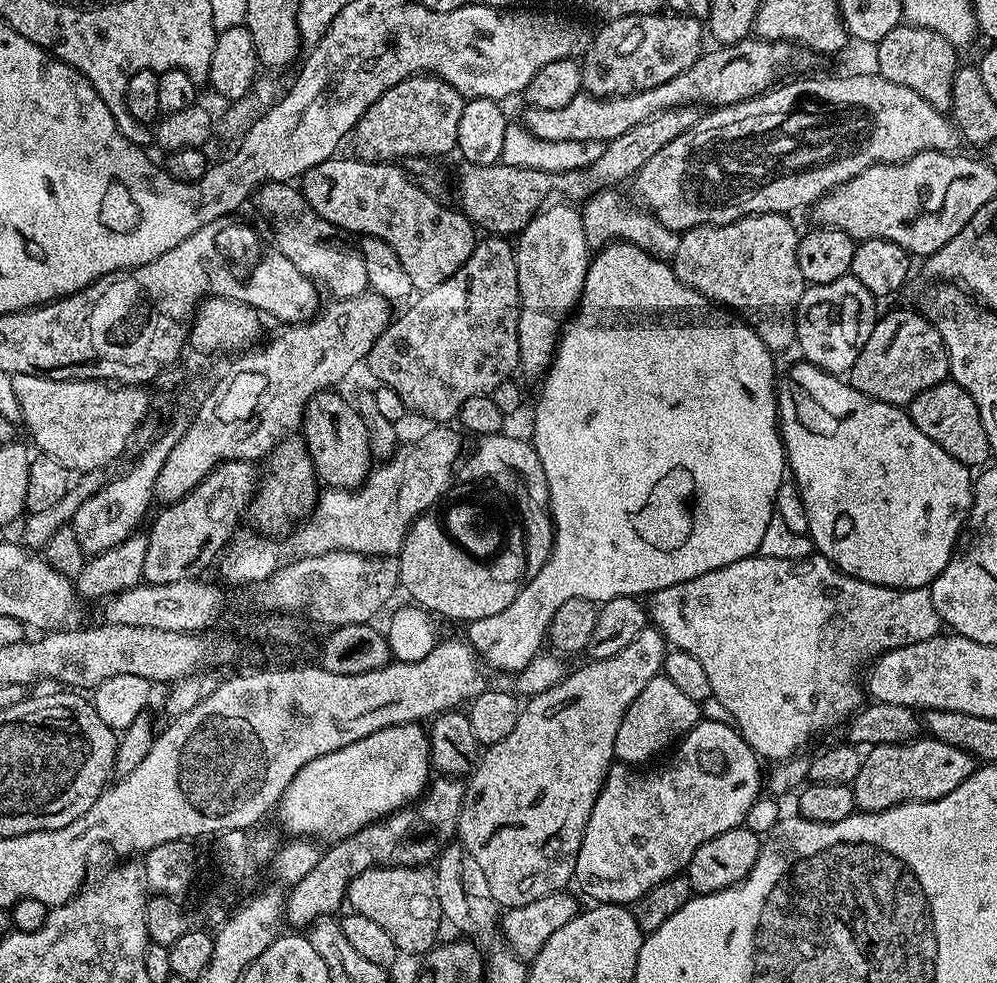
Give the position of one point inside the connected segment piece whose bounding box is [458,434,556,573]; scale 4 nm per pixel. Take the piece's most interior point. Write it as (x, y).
(515, 464)

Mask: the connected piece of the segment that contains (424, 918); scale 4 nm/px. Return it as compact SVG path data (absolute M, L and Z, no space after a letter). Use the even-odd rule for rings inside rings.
M431 867L419 868L371 868L348 887L346 904L355 915L371 918L390 939L394 941L397 953L409 952L417 958L423 957L436 947L442 925L442 913L436 889L436 873Z

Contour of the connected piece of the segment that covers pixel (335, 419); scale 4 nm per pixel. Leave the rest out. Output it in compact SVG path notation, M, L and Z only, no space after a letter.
M336 390L315 392L308 400L304 408L302 439L308 447L319 483L328 488L358 488L374 467L366 426L355 407L349 401L347 404Z

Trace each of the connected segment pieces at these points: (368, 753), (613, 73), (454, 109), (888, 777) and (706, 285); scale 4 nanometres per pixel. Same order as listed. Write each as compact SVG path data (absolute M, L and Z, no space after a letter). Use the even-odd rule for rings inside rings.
M419 723L386 726L342 750L306 762L286 786L274 817L292 838L335 842L420 799L430 783L428 734Z
M645 14L643 16L620 16L616 20L607 21L603 25L597 36L591 37L587 52L582 57L580 64L580 73L582 74L582 82L584 83L583 91L587 92L589 96L628 96L632 92L641 92L642 90L650 90L654 86L662 86L662 82L670 82L670 78L674 78L678 74L682 74L682 70L686 70L690 66L694 66L694 62L701 56L702 47L700 43L703 42L704 36L706 40L706 28L697 17L691 14L683 14L684 16L660 16L661 14Z
M421 74L418 76L408 76L402 82L398 82L398 86L390 86L390 90L386 90L386 94L382 94L382 98L378 98L378 102L374 102L374 106L370 106L370 110L366 110L366 114L362 114L362 118L357 122L354 129L354 140L356 136L356 152L355 155L361 160L371 160L373 162L400 162L405 156L430 156L433 158L444 158L448 151L456 148L456 139L458 138L458 121L462 119L462 110L466 103L465 97L454 86L450 86L445 80L439 80L435 74Z
M931 738L907 740L905 744L874 744L863 753L863 758L858 778L850 785L861 812L881 812L896 804L913 804L915 800L937 800L966 782L978 767L971 753Z
M779 212L754 214L729 224L707 224L690 229L681 235L678 254L671 258L671 266L683 284L695 292L701 292L707 300L739 314L762 338L762 342L774 354L784 352L796 344L796 311L805 290L802 270L798 270L796 248L800 236L787 215Z

